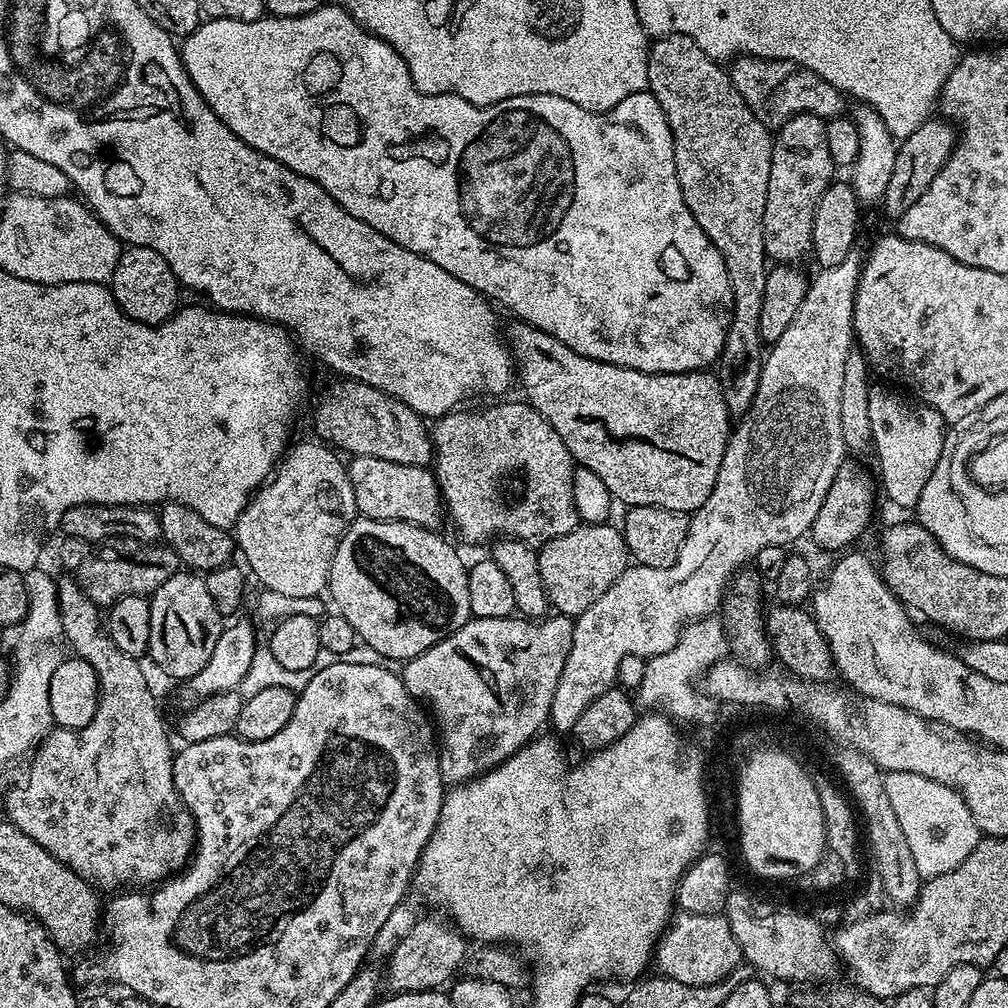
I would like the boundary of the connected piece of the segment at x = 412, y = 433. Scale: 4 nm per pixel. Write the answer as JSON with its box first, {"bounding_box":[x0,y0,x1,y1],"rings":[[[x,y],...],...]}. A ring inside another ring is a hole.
{"bounding_box":[312,378,433,468],"rings":[[[336,378],[333,381],[333,384],[317,398],[316,409],[312,412],[312,428],[320,435],[317,437],[323,443],[341,453],[348,452],[349,457],[382,458],[382,462],[398,462],[402,466],[419,468],[428,468],[433,463],[432,433],[425,417],[419,416],[413,408],[406,406],[406,402],[369,384],[360,384],[347,378]]]}

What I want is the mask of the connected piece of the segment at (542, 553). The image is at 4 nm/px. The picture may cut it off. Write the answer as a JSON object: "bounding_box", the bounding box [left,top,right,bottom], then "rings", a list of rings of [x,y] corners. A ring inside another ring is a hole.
{"bounding_box":[538,522,630,617],"rings":[[[584,522],[570,534],[562,534],[553,540],[546,540],[538,548],[538,570],[542,570],[542,584],[546,586],[548,603],[561,616],[578,617],[589,609],[614,584],[628,567],[630,557],[625,546],[624,535],[619,527],[608,526],[606,522]]]}

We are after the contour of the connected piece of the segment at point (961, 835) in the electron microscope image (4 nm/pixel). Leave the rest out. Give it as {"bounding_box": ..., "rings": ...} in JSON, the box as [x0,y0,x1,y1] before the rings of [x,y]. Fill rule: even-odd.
{"bounding_box":[884,772,982,878],"rings":[[[909,772],[887,773],[884,785],[886,795],[890,797],[890,806],[894,806],[894,814],[898,814],[898,822],[902,822],[902,834],[906,834],[910,854],[914,854],[914,866],[918,866],[918,874],[921,878],[931,878],[954,870],[954,866],[963,862],[970,854],[970,850],[978,846],[982,838],[980,827],[974,822],[960,793],[955,792],[950,786],[942,782],[934,782],[922,774],[910,774]]]}

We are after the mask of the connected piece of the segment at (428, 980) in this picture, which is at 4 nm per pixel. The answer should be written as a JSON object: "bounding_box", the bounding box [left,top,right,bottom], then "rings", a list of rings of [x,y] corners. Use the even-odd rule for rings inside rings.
{"bounding_box":[386,918,470,993],"rings":[[[420,918],[410,934],[401,938],[386,960],[386,988],[389,993],[440,990],[461,971],[470,944],[459,928],[444,920]]]}

